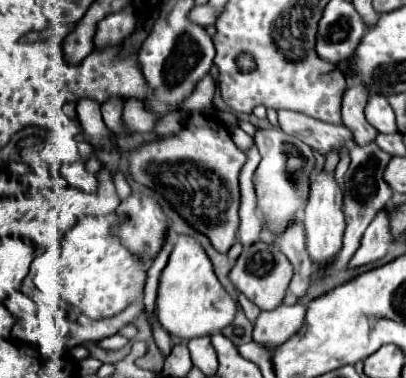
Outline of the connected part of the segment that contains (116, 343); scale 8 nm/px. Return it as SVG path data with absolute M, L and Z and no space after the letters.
M111 335L111 337L105 337L105 339L97 341L97 345L101 349L121 349L125 343L127 343L127 339L121 337L121 335Z

